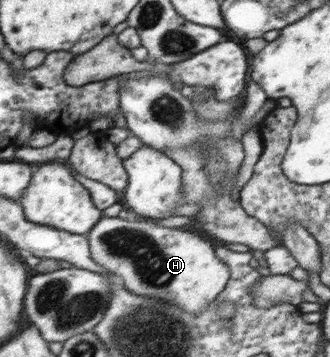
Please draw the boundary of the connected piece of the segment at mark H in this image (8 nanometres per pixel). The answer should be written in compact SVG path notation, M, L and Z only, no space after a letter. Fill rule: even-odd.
M131 214L116 217L102 216L101 220L88 233L91 254L94 261L116 275L136 295L161 299L175 303L188 314L200 314L221 295L229 278L229 271L222 258L217 256L220 245L196 228L183 231L180 228L158 226L156 221L138 221Z

